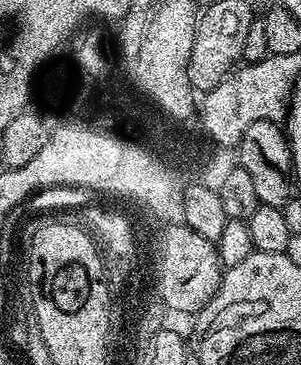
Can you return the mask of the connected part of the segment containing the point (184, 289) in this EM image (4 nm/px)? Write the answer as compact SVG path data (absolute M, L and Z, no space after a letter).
M169 223L164 233L160 236L160 261L155 261L154 270L161 277L161 291L164 291L165 300L168 300L172 307L183 308L186 314L199 314L206 305L214 298L214 294L220 285L222 265L216 245L211 240L202 238L202 234L194 234L184 223Z

